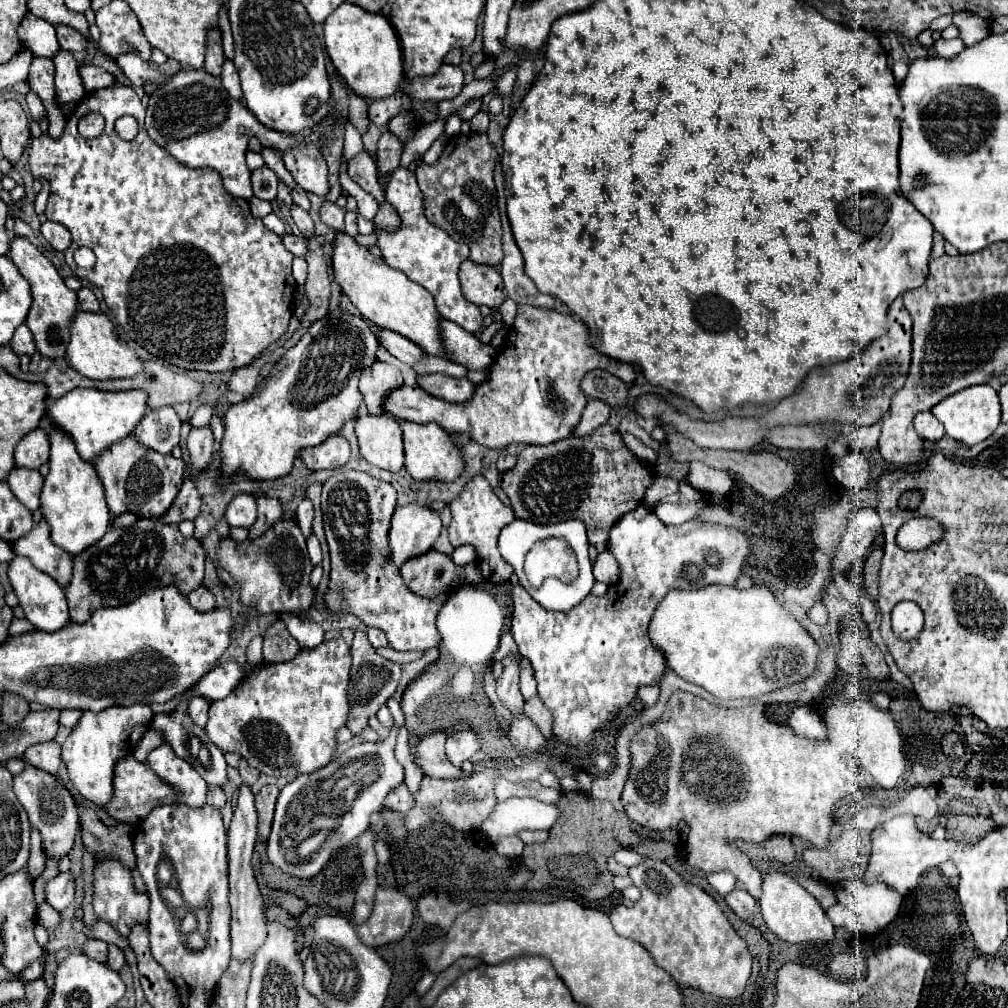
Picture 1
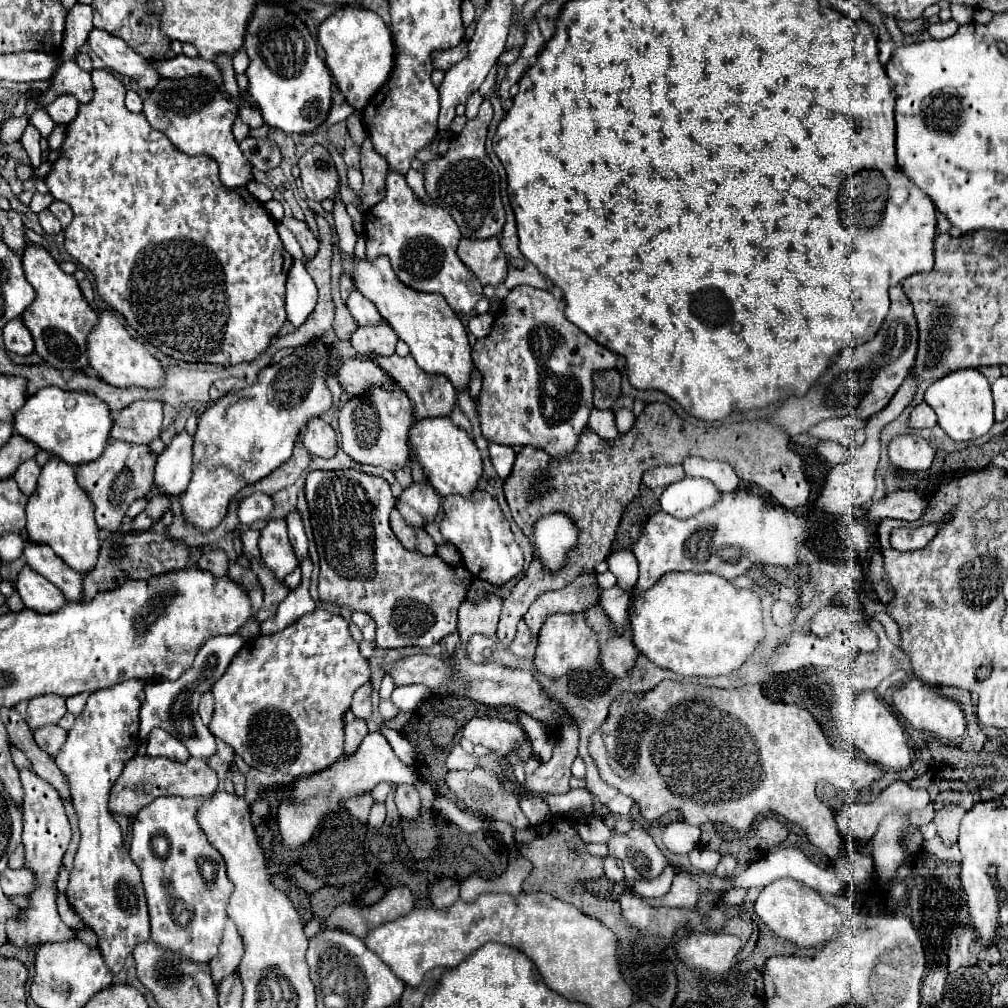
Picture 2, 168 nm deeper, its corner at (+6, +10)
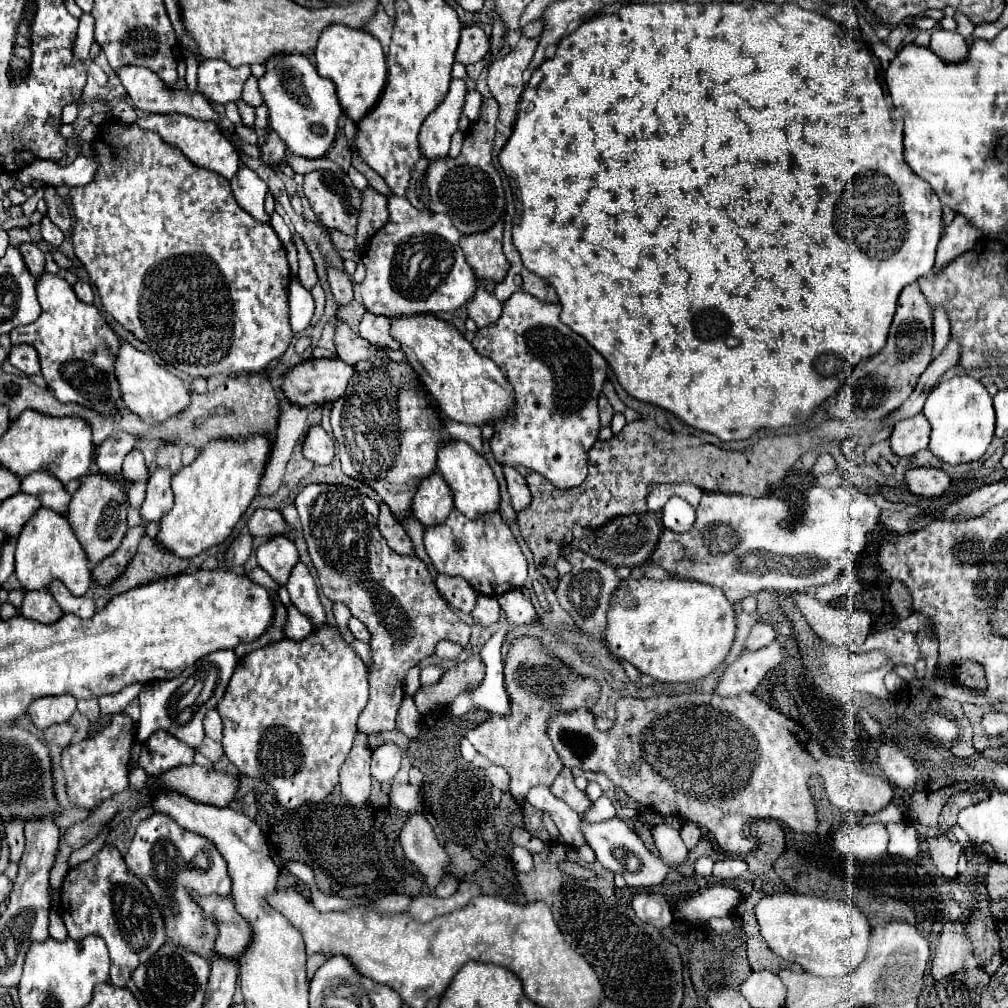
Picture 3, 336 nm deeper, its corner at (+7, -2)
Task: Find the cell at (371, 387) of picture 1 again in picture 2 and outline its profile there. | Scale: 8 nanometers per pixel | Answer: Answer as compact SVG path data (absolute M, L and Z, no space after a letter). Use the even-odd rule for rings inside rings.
M388 324L374 326L374 328L360 326L352 334L350 342L352 342L352 348L356 350L358 358L370 360L372 356L392 356L396 342L398 342L398 336Z

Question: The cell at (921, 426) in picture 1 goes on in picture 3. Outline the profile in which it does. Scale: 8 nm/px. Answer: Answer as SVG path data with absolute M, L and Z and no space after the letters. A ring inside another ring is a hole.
M923 414L899 420L889 438L891 452L899 458L905 458L917 454L919 450L925 450L929 444L929 432L931 428Z

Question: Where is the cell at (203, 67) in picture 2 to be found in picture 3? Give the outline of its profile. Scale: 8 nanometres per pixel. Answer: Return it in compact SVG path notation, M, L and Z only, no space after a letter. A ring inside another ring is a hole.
M203 60L199 64L199 94L203 94L209 102L219 102L219 104L227 104L231 100L239 100L241 98L241 90L243 84L247 82L247 78L251 76L251 68L249 64L243 66L229 66L225 60Z

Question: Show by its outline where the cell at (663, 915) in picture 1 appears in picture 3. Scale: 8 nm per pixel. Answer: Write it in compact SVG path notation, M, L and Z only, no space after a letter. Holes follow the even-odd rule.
M581 818L581 832L603 868L621 874L629 886L651 886L665 880L665 870L669 870L669 866L661 858L653 856L641 838L621 818L609 818L605 822L587 822Z

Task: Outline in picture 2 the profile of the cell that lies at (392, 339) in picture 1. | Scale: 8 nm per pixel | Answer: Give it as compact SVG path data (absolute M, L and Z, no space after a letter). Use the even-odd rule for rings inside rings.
M354 288L350 292L350 298L348 298L346 306L348 306L350 314L354 316L354 320L358 322L358 326L376 326L376 324L382 324L382 316L374 308L374 304L370 300L366 300Z

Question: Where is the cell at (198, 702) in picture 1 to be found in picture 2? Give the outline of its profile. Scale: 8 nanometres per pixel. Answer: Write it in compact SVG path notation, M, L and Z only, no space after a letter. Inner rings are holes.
M206 692L206 694L202 696L202 700L200 700L200 706L198 706L198 714L200 714L200 718L202 718L204 724L210 722L212 712L214 712L214 698L212 698L210 692Z

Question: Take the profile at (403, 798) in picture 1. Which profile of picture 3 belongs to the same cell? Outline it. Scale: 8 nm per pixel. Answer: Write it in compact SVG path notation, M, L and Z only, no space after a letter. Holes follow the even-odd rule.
M423 814L409 816L401 830L401 846L405 856L421 870L429 888L435 888L447 874L449 856L443 846L439 846L431 824Z

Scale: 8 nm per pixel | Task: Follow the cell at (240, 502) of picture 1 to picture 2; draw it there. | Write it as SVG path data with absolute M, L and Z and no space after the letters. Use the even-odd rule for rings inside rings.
M254 492L238 504L238 520L242 524L252 524L256 520L264 520L270 512L272 512L272 498L262 492Z

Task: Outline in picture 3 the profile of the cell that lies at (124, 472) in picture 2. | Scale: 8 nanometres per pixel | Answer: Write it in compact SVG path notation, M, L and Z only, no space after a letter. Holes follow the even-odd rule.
M85 476L81 488L71 498L67 518L87 554L87 560L93 564L111 556L127 532L127 506L123 490L123 484L113 484L113 480L105 480L105 476Z

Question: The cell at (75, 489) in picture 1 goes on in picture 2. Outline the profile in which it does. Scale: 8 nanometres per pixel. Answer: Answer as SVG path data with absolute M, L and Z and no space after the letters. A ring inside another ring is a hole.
M52 454L42 466L34 494L28 498L26 516L26 532L32 542L48 544L76 572L86 572L86 568L94 566L100 548L100 530L94 524L94 502L80 488L74 466Z

